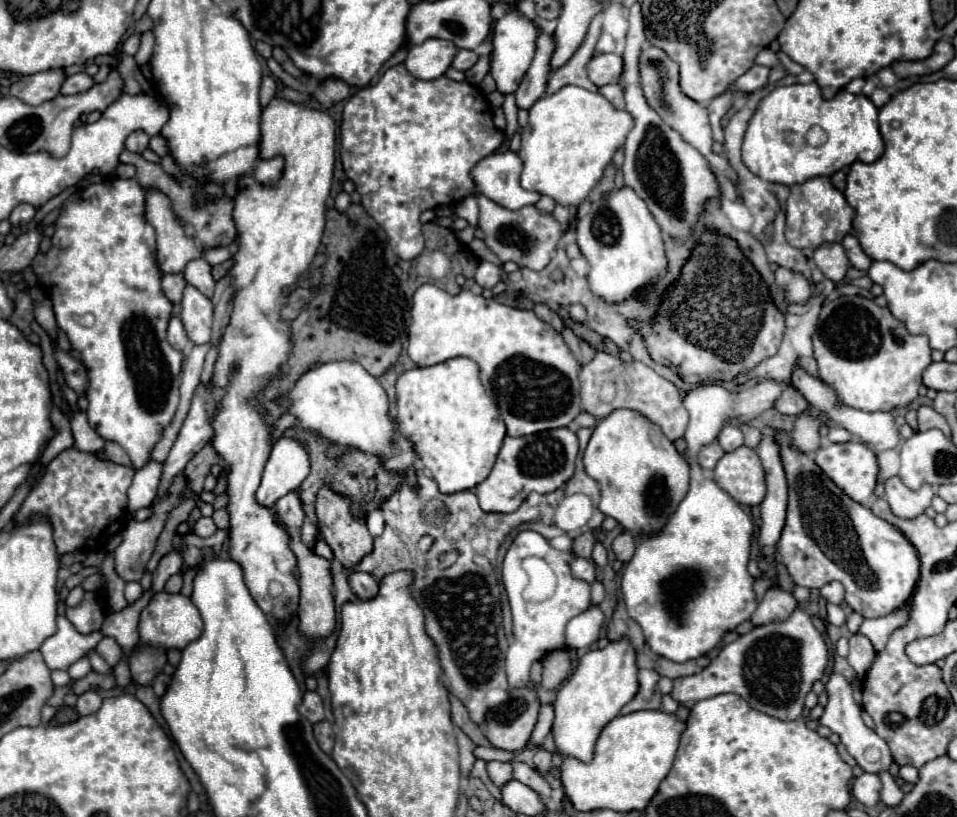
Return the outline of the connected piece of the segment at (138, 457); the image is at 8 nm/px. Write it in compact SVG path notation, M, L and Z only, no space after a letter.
M136 178L94 182L70 194L56 220L50 250L36 254L30 264L38 282L50 290L58 328L66 332L88 370L88 424L104 440L118 442L128 452L134 468L142 468L148 462L150 450L178 408L178 376L184 360L184 354L166 340L172 302L162 290L162 272L156 264L156 236L144 216L144 196L146 192Z

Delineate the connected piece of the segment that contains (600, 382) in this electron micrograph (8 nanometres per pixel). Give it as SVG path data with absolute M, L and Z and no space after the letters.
M598 352L592 362L580 368L578 378L580 378L582 410L592 414L596 420L604 420L612 410L630 408L644 414L654 424L658 424L670 440L678 440L684 436L684 430L688 426L688 412L684 410L678 388L666 378L658 376L646 364L636 360L624 362L618 356Z

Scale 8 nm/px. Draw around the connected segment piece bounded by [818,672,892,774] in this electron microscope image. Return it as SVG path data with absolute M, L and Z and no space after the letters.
M834 672L826 684L826 692L828 692L828 704L824 708L822 718L818 720L820 726L828 726L834 734L840 736L840 742L846 746L848 754L858 762L858 766L862 766L864 772L874 772L878 774L880 770L888 770L892 756L888 750L888 744L870 728L866 728L864 720L862 720L862 710L860 706L856 706L854 698L852 698L852 684L846 682L846 678L838 672Z

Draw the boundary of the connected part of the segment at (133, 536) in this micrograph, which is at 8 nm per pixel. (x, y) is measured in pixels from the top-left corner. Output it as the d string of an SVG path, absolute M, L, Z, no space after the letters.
M178 476L178 478L174 478L168 496L162 498L162 500L154 506L154 512L152 512L152 516L150 516L148 520L144 520L144 522L130 520L130 522L126 524L126 528L122 530L122 538L124 538L124 540L122 540L122 544L114 550L116 574L118 574L124 582L140 582L140 578L142 578L144 572L146 572L146 562L150 560L150 556L152 556L152 552L154 552L156 538L158 538L158 534L162 532L162 528L164 528L166 514L168 514L168 512L178 504L178 500L180 500L182 496L186 496L186 494L188 494L188 492L186 492L186 480L184 480L182 476Z

